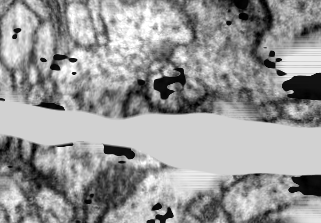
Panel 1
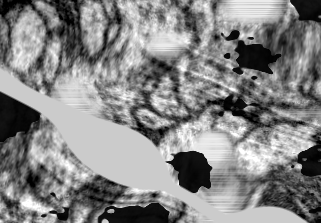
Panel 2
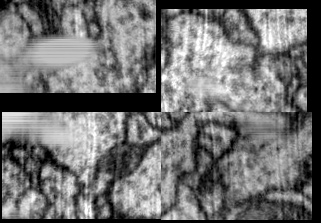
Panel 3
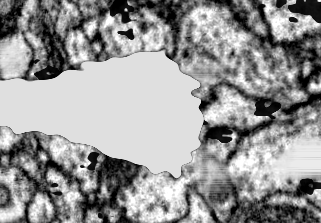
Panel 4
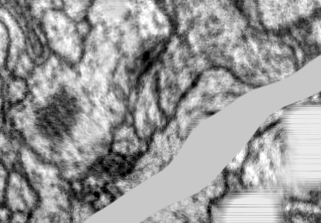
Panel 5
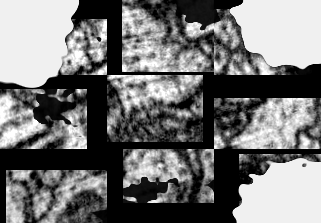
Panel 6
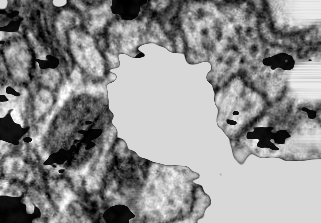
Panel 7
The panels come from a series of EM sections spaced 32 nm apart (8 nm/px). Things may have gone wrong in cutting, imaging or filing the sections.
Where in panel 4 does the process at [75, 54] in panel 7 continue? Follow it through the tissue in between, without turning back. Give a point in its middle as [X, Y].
[78, 48]

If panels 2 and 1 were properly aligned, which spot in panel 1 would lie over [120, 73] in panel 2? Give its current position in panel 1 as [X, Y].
[126, 57]

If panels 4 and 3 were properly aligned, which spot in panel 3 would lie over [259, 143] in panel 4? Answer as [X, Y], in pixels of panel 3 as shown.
[253, 142]

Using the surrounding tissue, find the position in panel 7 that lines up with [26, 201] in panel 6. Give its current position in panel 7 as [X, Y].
[27, 102]

